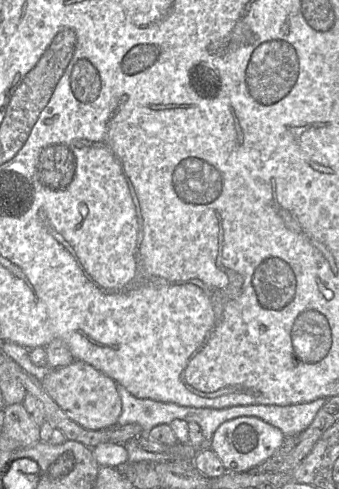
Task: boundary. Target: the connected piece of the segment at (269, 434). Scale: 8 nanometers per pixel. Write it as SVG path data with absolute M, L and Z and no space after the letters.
M241 416L222 423L214 432L209 448L221 460L227 472L248 472L273 456L285 441L285 436L278 428L254 416Z

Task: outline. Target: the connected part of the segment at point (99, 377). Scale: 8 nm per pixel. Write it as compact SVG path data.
M75 360L67 366L51 370L41 384L65 414L85 429L109 428L117 423L122 412L117 383L88 363Z

